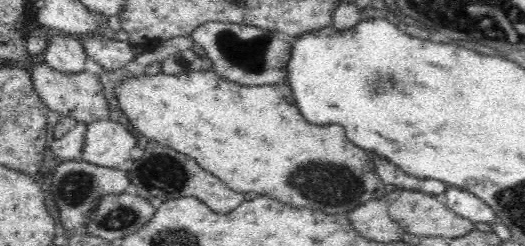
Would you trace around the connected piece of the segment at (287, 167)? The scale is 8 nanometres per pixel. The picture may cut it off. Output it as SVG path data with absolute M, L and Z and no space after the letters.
M213 70L185 72L177 74L177 76L169 76L165 73L159 73L156 76L147 77L142 73L135 73L129 80L118 84L115 89L117 99L120 107L123 109L125 115L131 121L131 124L137 132L141 132L145 138L150 139L158 147L173 148L173 151L179 152L183 155L189 156L197 160L197 164L205 172L211 172L213 176L221 178L229 188L237 190L237 192L257 192L257 194L265 194L271 198L277 198L279 202L293 206L293 208L309 208L309 210L319 210L325 214L343 214L343 212L353 212L353 208L365 204L368 200L383 199L388 195L385 192L385 183L377 174L375 174L375 166L373 166L373 152L361 150L355 144L351 144L345 136L345 128L341 126L313 126L307 124L303 120L303 116L299 114L293 93L289 89L289 85L285 86L284 82L276 83L275 85L265 84L265 86L245 86L243 84L236 84L229 82L219 76Z

